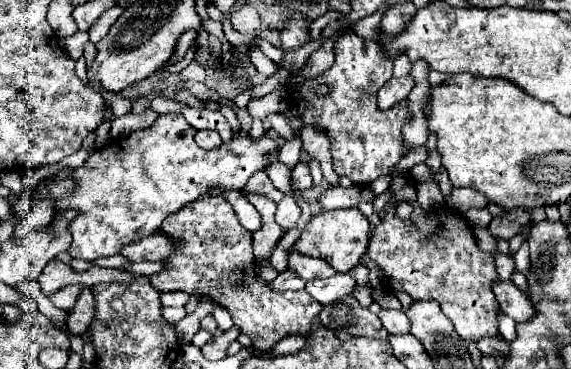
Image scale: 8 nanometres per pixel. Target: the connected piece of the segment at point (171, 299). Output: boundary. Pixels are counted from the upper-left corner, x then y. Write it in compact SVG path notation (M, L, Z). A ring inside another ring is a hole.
M182 291L160 293L160 301L162 301L162 305L172 305L172 307L184 307L189 298L190 295Z

